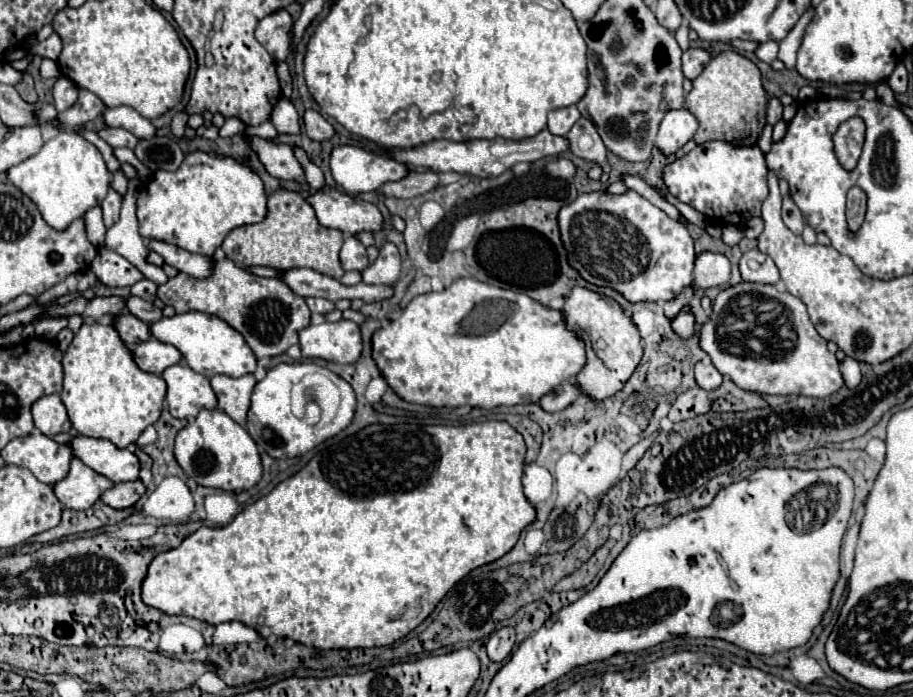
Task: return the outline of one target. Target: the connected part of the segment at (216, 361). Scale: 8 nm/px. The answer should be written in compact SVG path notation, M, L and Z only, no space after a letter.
M187 311L181 315L161 317L159 321L153 321L149 325L149 331L151 331L151 337L173 345L183 355L183 363L187 363L193 371L205 377L213 377L219 373L229 377L241 377L255 371L257 361L253 351L249 349L245 339L219 317L199 313L199 311Z

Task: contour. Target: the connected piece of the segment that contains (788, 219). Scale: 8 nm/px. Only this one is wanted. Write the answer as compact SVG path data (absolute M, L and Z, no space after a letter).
M791 197L783 199L783 221L793 233L801 235L801 231L803 231L803 217L801 217L801 211L797 209L797 205L793 203Z

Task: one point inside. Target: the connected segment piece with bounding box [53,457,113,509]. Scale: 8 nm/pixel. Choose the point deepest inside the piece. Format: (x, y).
(82, 487)

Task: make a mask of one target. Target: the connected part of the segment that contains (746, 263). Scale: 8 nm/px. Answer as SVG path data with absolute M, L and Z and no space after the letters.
M757 249L743 253L739 261L739 271L743 281L749 283L771 283L775 285L779 281L779 271L773 259Z

